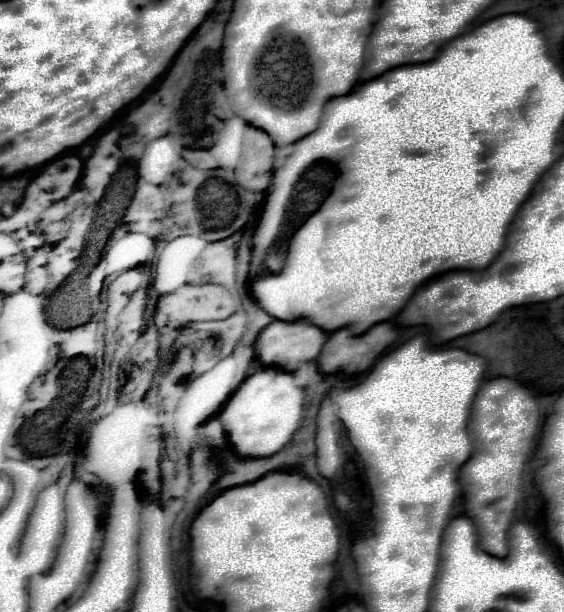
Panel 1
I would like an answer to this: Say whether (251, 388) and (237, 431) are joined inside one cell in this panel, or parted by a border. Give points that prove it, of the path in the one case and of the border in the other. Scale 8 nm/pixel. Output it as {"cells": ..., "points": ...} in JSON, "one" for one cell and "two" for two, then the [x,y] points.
{"cells":"one","points":[[237,410]]}

